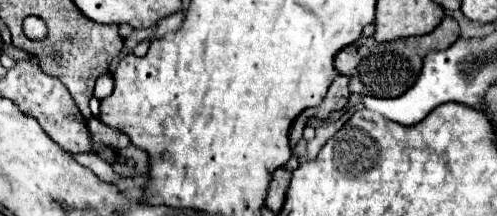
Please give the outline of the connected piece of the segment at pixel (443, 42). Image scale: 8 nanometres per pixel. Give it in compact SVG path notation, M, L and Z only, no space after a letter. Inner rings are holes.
M445 17L441 25L429 35L413 37L413 39L395 39L389 43L377 43L373 37L361 37L349 47L341 49L335 57L335 69L341 75L351 79L351 93L373 95L373 97L399 97L403 95L419 77L423 59L431 51L441 51L453 45L459 39L459 25L453 17Z

